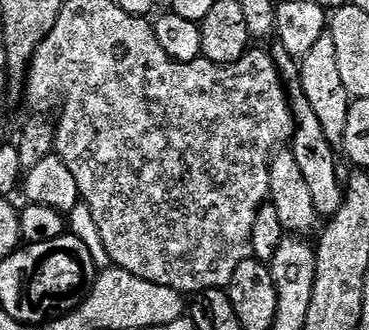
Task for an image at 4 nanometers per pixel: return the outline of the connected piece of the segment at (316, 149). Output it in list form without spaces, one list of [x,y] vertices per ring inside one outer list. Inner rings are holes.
[[[278,42],[272,44],[271,54],[273,64],[277,66],[277,72],[285,85],[285,94],[289,97],[289,108],[293,110],[293,138],[291,140],[291,150],[295,153],[295,162],[299,164],[299,169],[303,173],[307,186],[311,188],[311,198],[315,200],[315,209],[322,220],[328,221],[333,218],[337,210],[341,207],[341,202],[345,196],[343,190],[343,175],[337,172],[338,152],[327,141],[323,133],[323,125],[319,125],[319,117],[311,110],[311,101],[303,93],[301,84],[301,65],[298,60],[283,49],[283,45]]]

